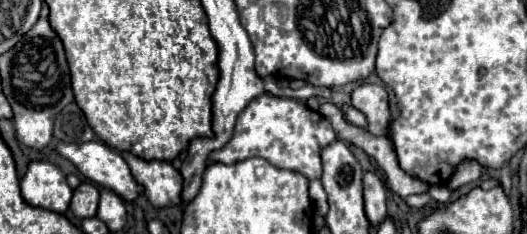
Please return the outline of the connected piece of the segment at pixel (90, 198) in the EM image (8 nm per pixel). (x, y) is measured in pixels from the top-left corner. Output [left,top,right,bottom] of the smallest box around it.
[70,182,100,218]

